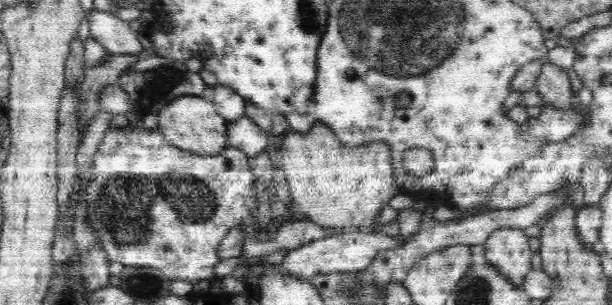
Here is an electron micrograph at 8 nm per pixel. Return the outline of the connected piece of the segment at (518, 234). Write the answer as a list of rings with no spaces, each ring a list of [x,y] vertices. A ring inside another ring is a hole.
[[[500,227],[483,242],[485,262],[517,288],[523,286],[526,275],[532,270],[530,258],[533,252],[528,239],[524,229]]]

